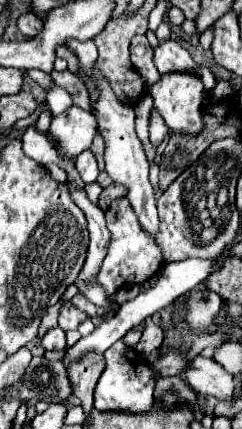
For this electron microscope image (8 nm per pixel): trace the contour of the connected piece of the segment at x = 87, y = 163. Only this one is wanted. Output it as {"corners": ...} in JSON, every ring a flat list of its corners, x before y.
{"corners":[[54,142,54,148,56,148,56,152,58,152,58,156,62,160,72,162,72,164,76,162,76,170,78,170,78,174,80,174,80,178,82,178,84,184,90,184,90,182,96,180,96,176,98,176,98,164,96,164,96,158,94,158,94,154,90,150,84,150,84,154,78,154,76,160,74,160,74,158,68,158,68,154,60,154,60,146,56,146,56,142]]}

